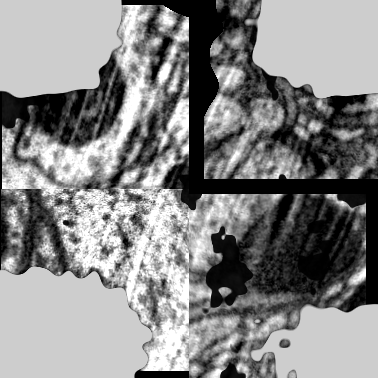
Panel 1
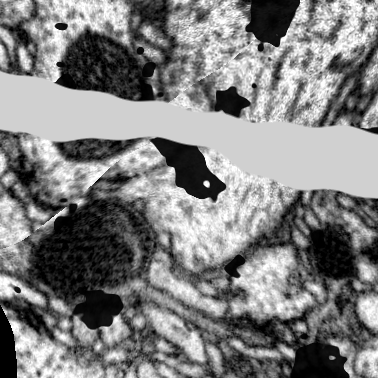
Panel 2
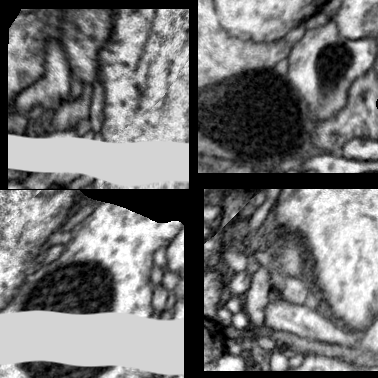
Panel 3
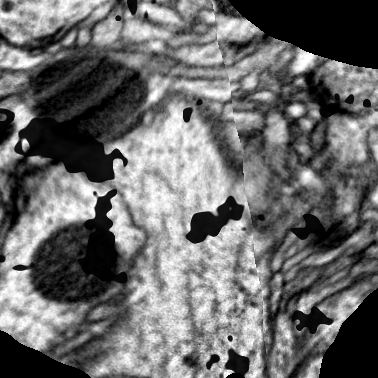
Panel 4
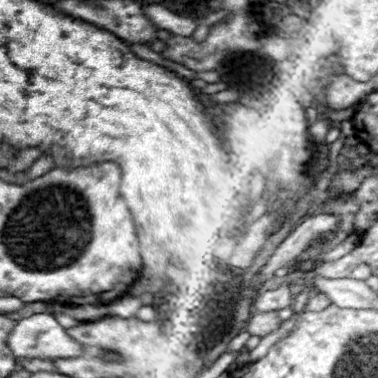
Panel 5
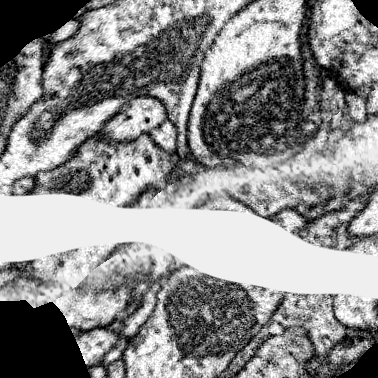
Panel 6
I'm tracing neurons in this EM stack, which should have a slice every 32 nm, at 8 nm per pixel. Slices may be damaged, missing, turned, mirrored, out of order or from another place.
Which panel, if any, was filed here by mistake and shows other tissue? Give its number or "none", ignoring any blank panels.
6

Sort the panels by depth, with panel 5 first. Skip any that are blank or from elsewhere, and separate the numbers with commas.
5, 2, 1, 4, 3

